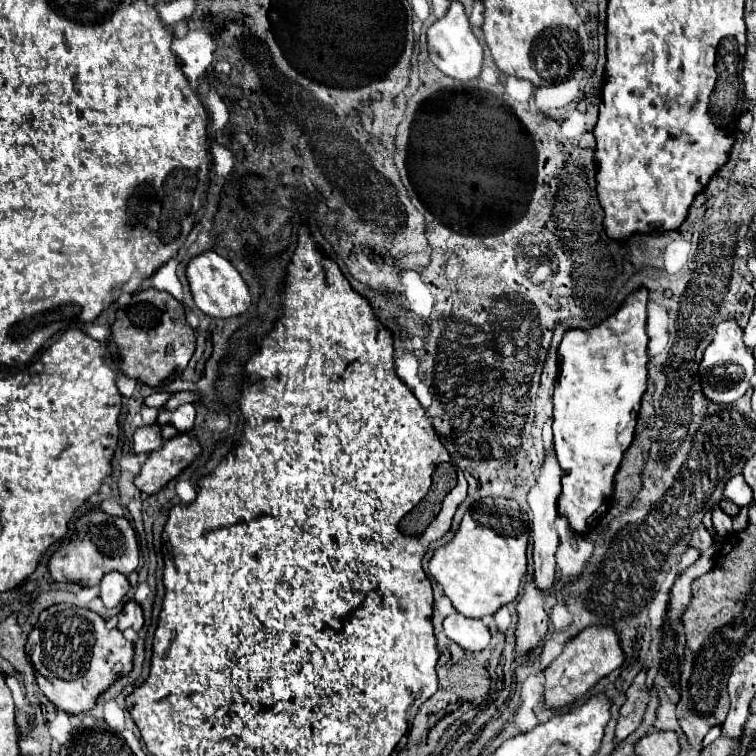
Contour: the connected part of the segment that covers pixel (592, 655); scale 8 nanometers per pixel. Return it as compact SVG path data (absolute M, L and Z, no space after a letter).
M590 626L582 630L578 636L570 638L564 644L562 654L544 670L544 694L542 704L544 708L562 708L576 700L580 700L600 678L608 676L624 662L624 654L618 646L618 636L610 628Z

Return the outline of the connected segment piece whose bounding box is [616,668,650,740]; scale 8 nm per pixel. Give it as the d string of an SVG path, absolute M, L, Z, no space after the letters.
M642 668L638 672L638 676L634 678L632 686L626 692L626 702L620 708L620 718L616 726L616 740L626 740L640 728L644 720L644 712L650 702L650 692L646 688L646 670L648 668Z

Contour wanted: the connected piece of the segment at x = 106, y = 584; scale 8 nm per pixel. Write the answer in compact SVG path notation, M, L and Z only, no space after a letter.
M118 572L106 574L100 582L100 598L102 598L106 608L116 608L124 600L128 590L130 590L128 578L124 574L118 574Z

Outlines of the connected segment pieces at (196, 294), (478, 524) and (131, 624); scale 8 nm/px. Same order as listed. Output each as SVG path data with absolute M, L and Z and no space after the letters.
M214 250L194 256L186 266L186 278L196 306L212 318L232 318L232 316L244 314L252 302L248 286L238 274L238 270L226 258L218 256Z
M482 498L482 500L474 502L472 508L464 514L456 536L448 544L434 550L434 554L432 554L432 558L428 562L428 570L434 576L434 580L442 586L444 594L450 598L452 606L460 614L470 616L470 618L492 616L500 606L510 604L518 596L522 578L526 574L528 532L530 532L528 516L514 500L508 500L508 498Z
M128 600L120 614L118 614L118 630L126 630L126 628L132 628L132 630L140 630L144 624L144 616L142 616L142 608L138 602L134 600Z

